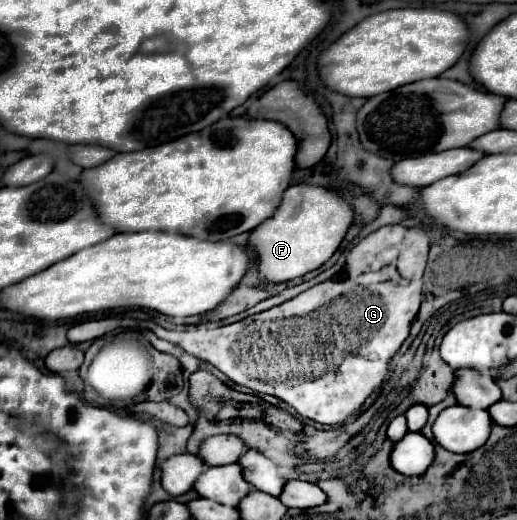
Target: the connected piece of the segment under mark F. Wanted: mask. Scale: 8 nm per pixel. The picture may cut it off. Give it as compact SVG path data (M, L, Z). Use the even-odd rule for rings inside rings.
M307 184L289 186L281 196L275 214L263 220L249 234L249 246L259 256L259 278L263 282L279 284L305 276L311 270L317 270L339 248L351 224L353 224L353 210L337 194L321 186L307 186Z

